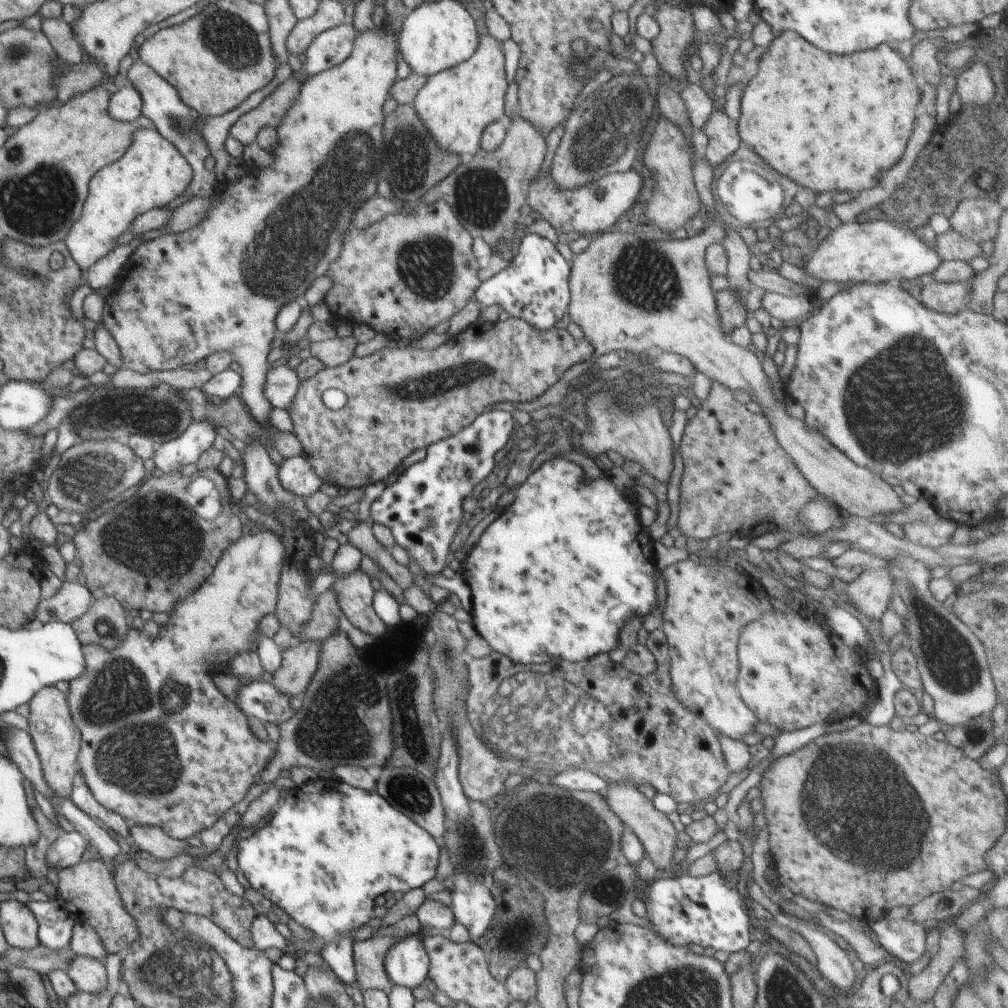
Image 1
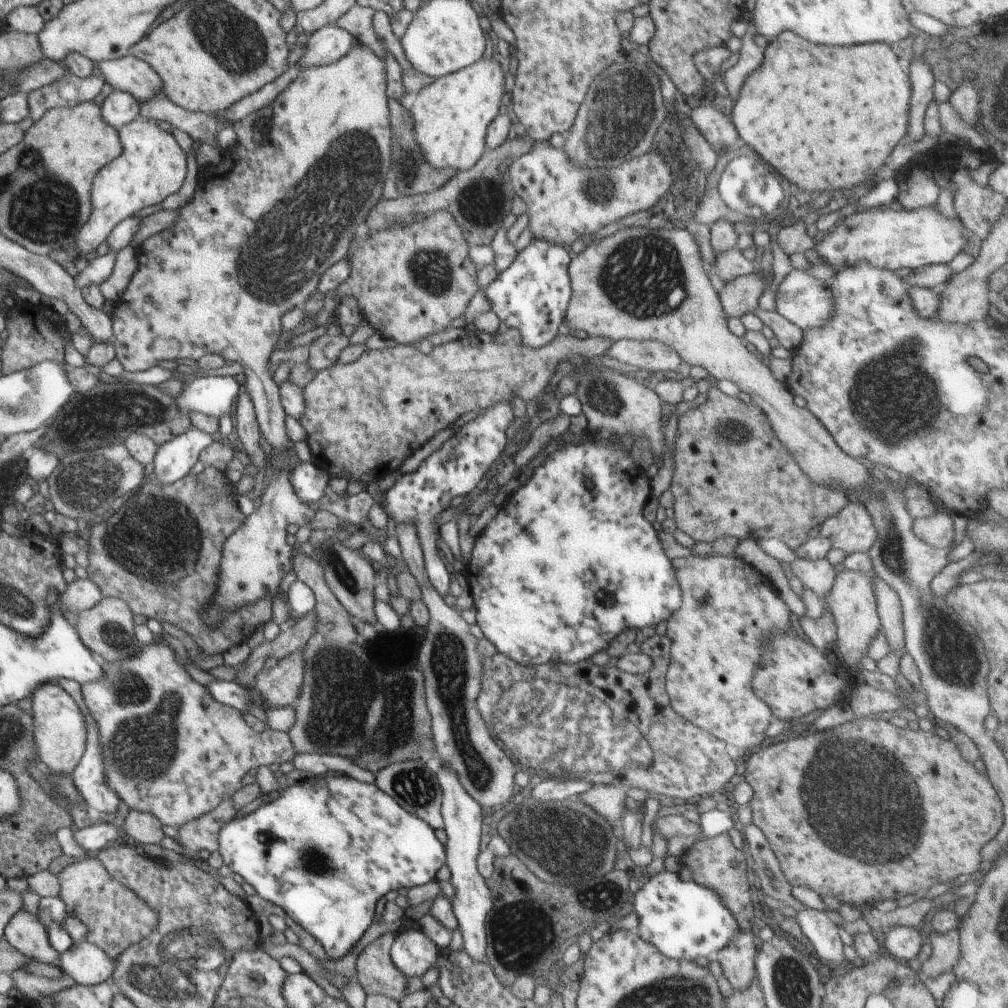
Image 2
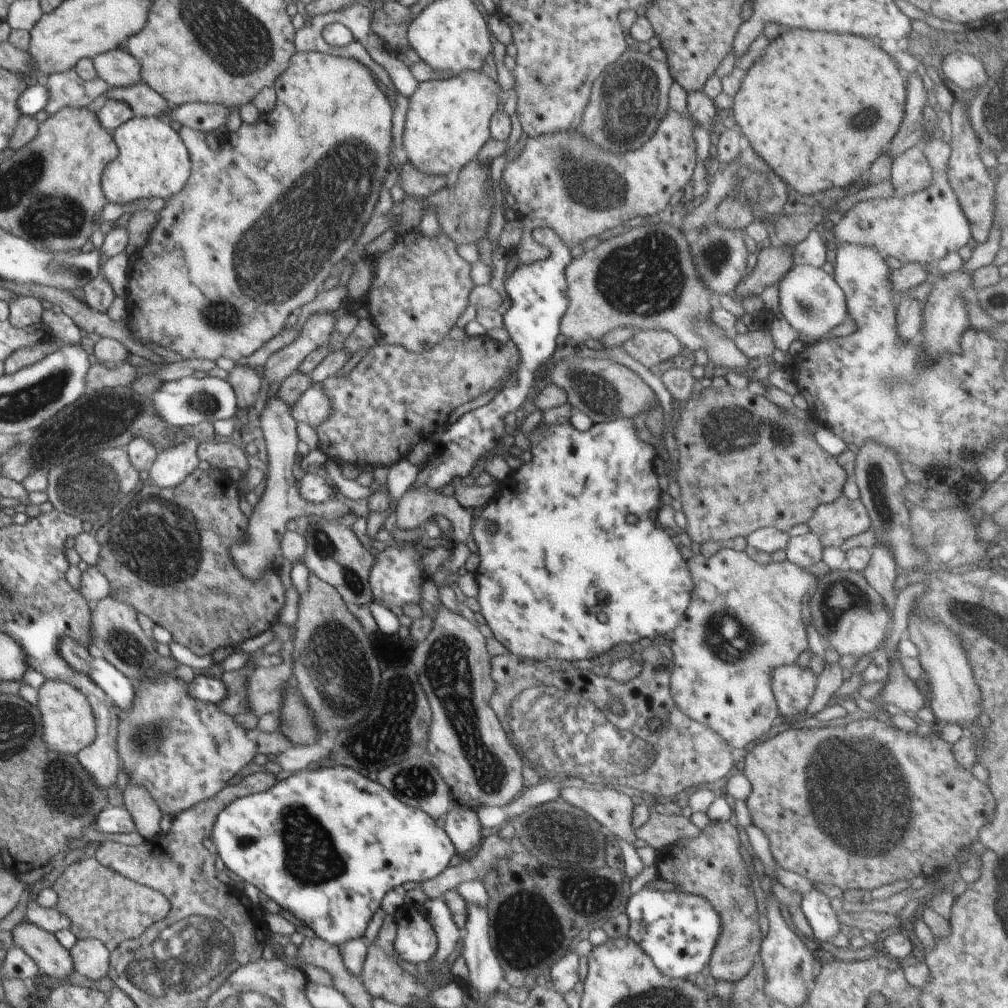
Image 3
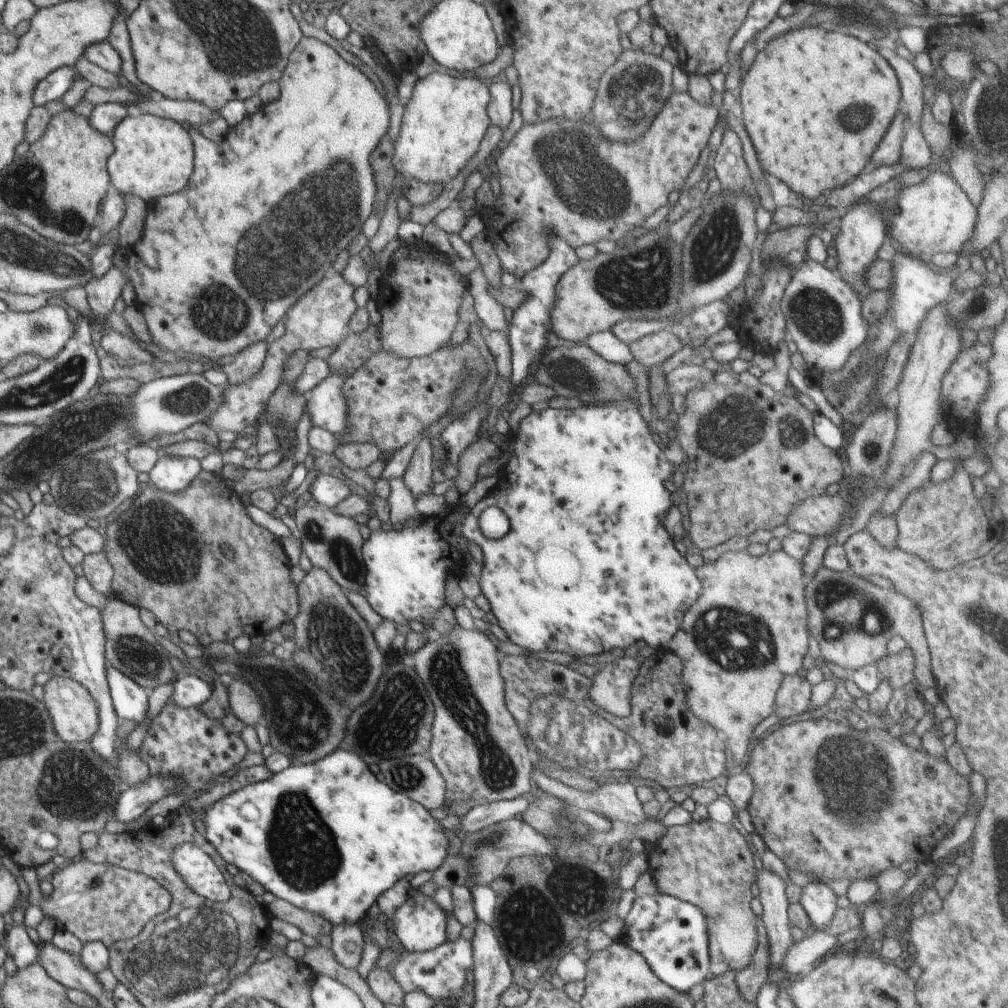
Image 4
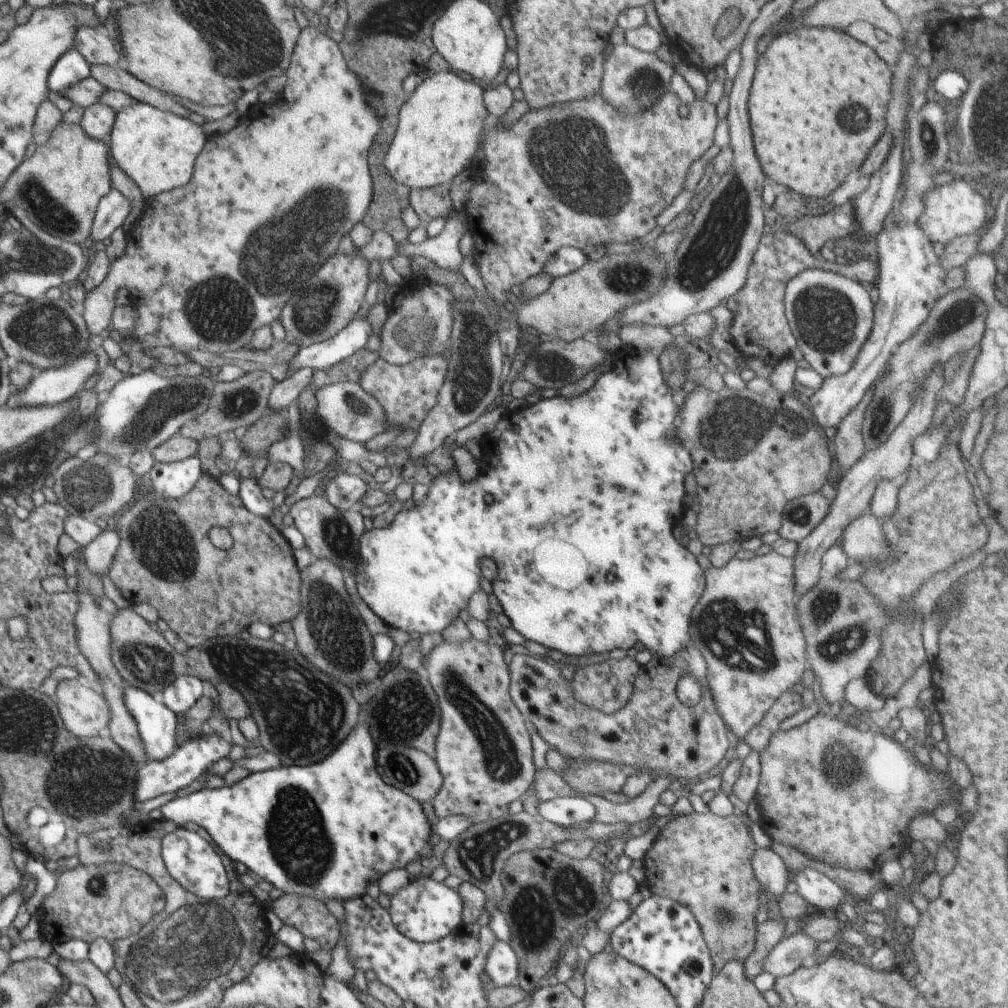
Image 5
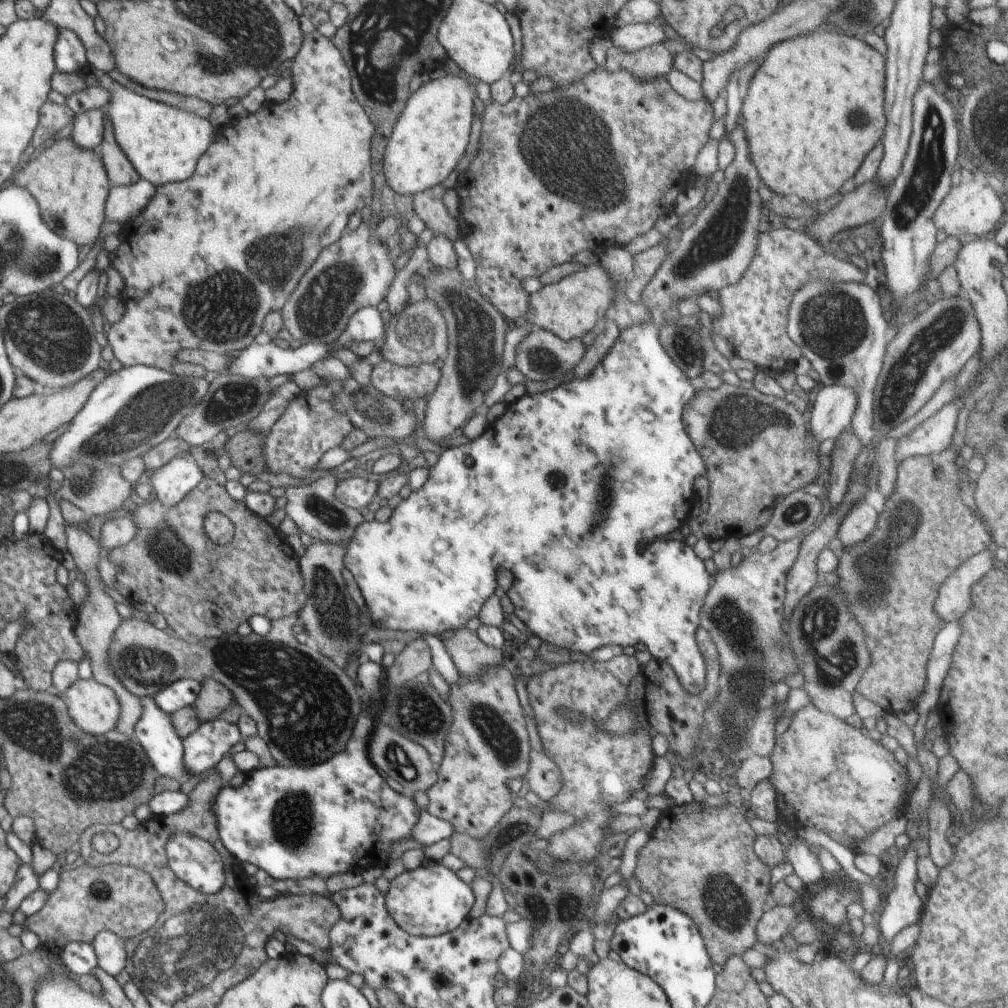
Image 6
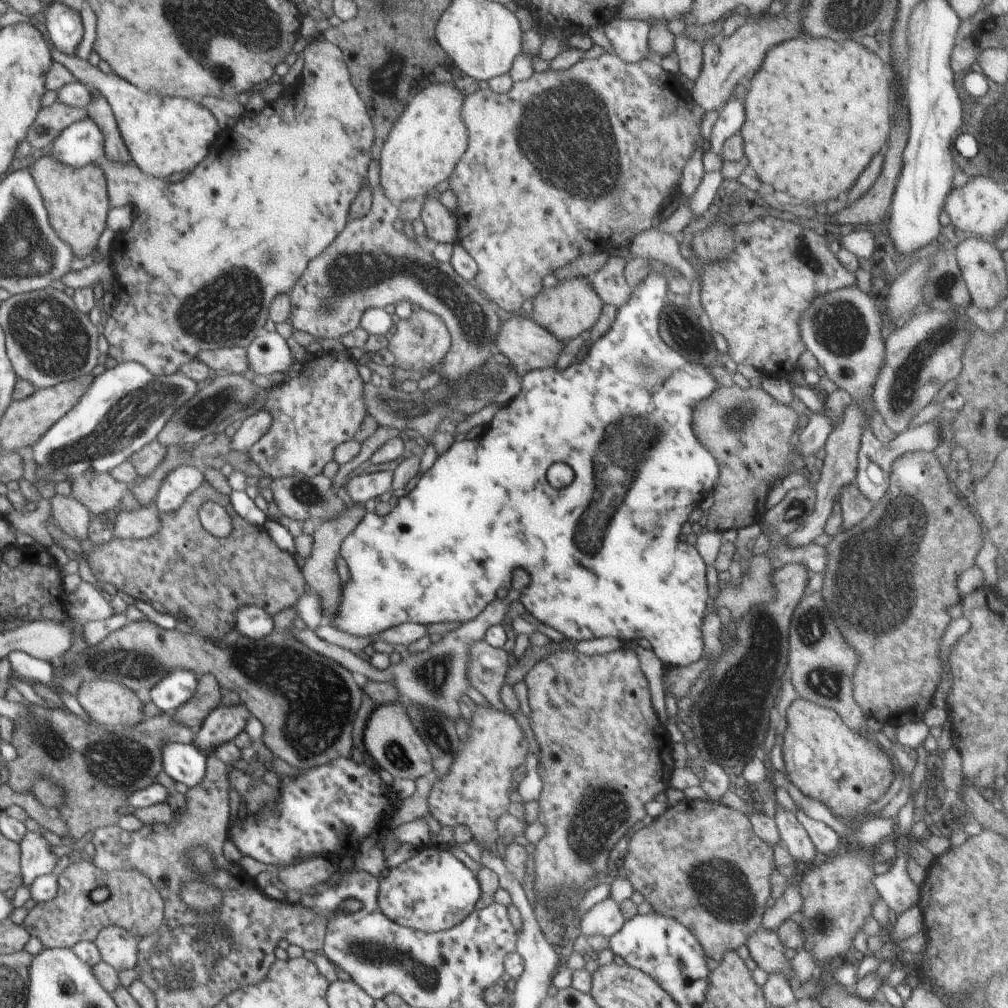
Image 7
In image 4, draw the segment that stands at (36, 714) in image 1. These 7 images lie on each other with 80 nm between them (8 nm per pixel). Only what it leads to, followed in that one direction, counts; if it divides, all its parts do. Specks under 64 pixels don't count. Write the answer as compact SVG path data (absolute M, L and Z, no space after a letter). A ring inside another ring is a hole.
M52 677L44 685L43 703L53 720L53 729L56 736L59 736L68 744L92 740L99 727L97 704L93 701L88 690L79 682L66 677Z

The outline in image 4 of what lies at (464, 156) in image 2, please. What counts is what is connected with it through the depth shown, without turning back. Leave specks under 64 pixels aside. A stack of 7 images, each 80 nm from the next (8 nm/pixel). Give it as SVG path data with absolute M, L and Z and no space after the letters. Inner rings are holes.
M435 71L426 75L425 78L418 79L412 98L405 104L400 133L392 156L392 169L401 170L406 180L418 179L423 183L448 183L480 148L480 142L484 140L491 125L487 113L491 100L489 86L480 79L454 76L449 71Z

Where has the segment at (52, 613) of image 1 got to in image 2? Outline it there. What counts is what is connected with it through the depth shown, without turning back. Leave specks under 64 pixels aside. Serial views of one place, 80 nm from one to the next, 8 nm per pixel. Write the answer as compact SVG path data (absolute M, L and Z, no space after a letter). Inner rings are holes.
M90 577L71 583L66 591L59 596L61 608L67 611L71 623L77 620L79 612L96 606L103 598L101 589Z

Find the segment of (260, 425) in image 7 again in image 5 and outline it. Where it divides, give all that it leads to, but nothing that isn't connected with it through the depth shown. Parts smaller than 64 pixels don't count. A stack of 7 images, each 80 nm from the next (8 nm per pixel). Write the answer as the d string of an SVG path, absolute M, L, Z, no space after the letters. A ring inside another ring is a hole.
M306 366L296 370L283 381L276 382L269 396L270 410L288 409L300 396L300 392L310 385L313 374L314 369Z

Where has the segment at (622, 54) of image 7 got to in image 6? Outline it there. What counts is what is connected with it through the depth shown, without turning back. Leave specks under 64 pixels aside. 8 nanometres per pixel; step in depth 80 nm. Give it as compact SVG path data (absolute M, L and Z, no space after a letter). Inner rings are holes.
M656 22L648 24L624 25L610 37L612 43L619 46L626 53L636 51L664 43L666 32Z

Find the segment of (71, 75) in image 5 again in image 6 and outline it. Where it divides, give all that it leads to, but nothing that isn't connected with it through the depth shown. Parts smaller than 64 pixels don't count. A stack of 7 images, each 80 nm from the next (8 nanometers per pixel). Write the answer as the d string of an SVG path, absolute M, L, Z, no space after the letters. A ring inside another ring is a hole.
M59 28L54 48L55 70L59 73L81 75L89 69L84 45L73 31Z

